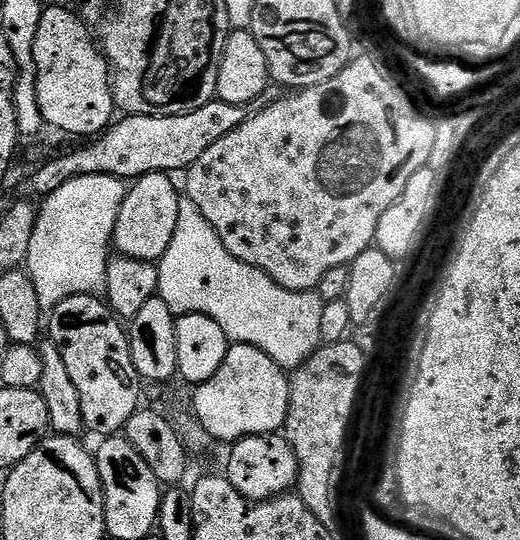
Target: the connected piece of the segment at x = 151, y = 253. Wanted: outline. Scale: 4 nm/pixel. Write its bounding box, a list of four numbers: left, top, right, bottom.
[112,172,183,262]

